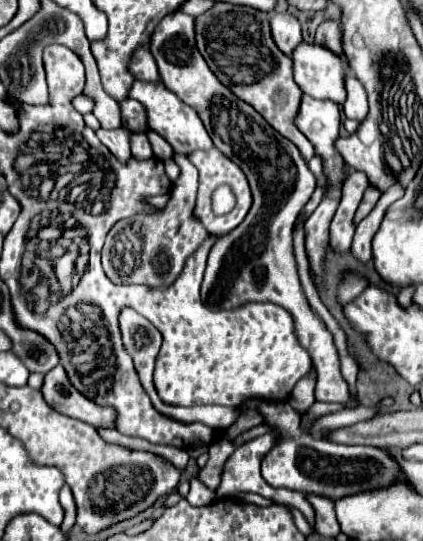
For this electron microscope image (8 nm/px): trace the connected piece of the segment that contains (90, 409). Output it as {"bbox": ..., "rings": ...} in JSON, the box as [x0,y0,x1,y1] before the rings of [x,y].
{"bbox":[42,365,118,429],"rings":[[[62,365],[46,373],[42,395],[46,403],[50,403],[50,407],[54,407],[58,413],[82,419],[96,429],[116,429],[118,413],[114,407],[102,407],[76,391]]]}

